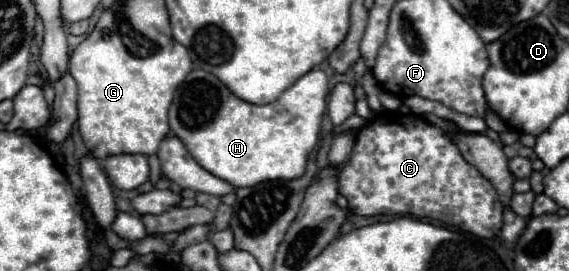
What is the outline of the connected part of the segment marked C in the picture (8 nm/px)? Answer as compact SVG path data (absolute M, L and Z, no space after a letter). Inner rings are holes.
M382 112L356 132L356 144L348 164L338 176L338 192L348 200L348 208L358 216L378 214L402 214L430 220L444 220L446 226L456 226L466 232L474 232L482 238L494 238L502 230L504 206L490 180L486 180L472 164L468 164L450 138L434 124L428 124L420 116Z

